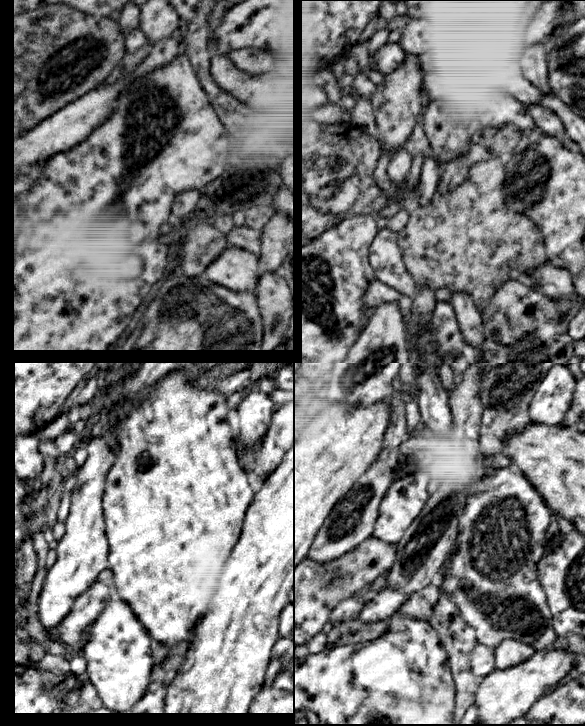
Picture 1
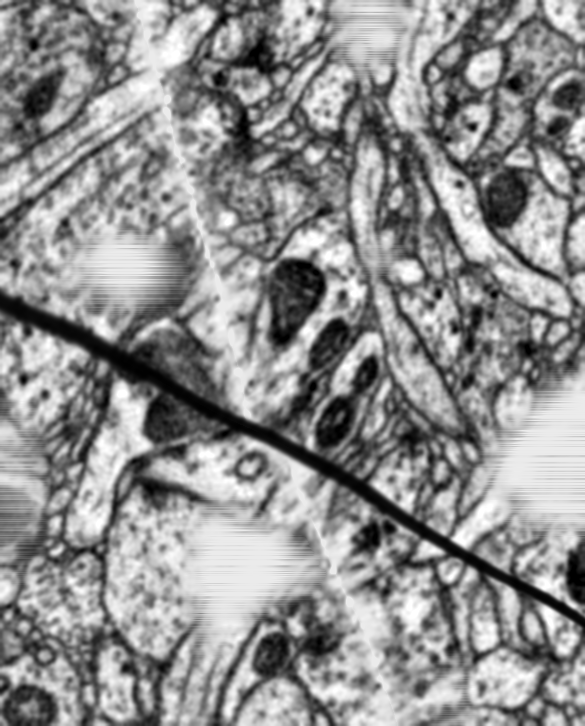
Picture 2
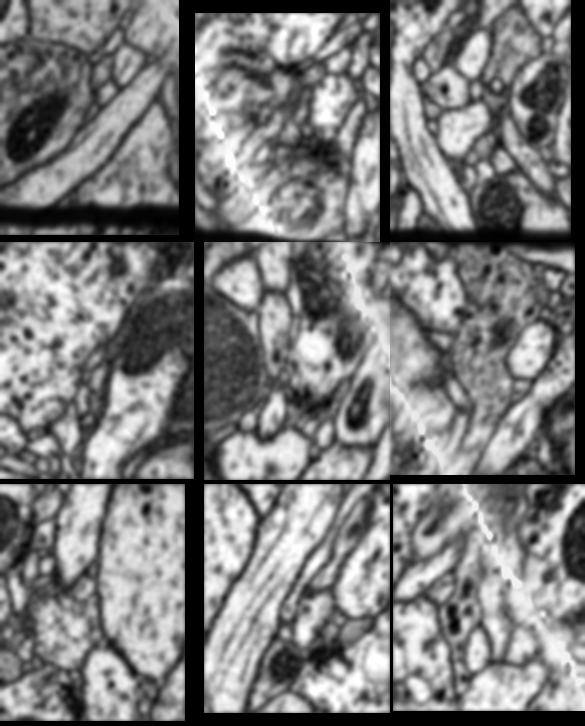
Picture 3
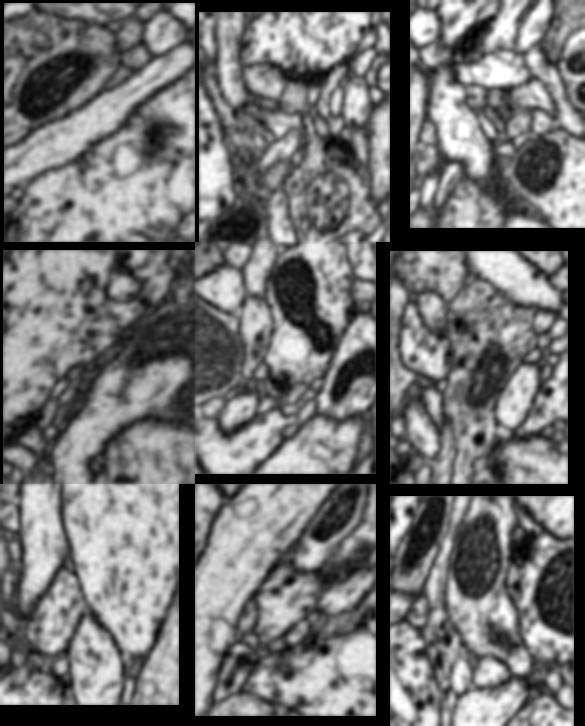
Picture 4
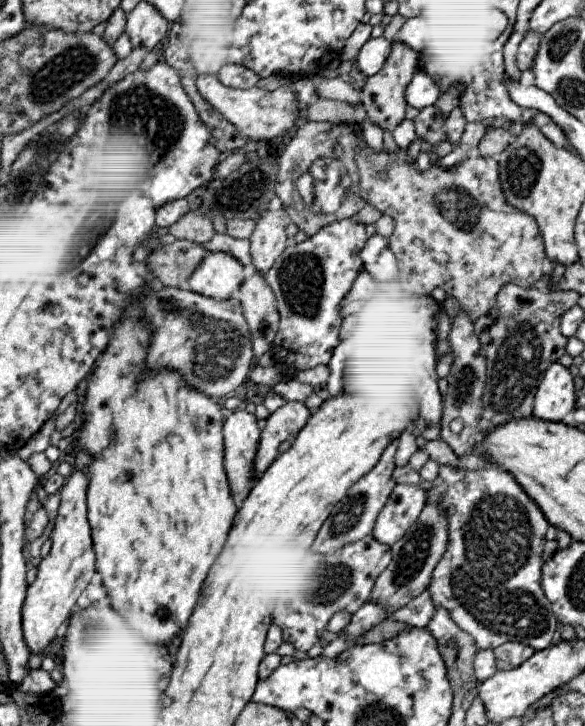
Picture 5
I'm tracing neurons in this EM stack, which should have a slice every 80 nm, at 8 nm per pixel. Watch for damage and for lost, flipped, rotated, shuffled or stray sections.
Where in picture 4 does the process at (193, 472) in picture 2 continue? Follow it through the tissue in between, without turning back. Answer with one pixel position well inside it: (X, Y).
(231, 457)

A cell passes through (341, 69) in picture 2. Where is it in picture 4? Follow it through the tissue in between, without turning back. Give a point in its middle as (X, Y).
(356, 108)

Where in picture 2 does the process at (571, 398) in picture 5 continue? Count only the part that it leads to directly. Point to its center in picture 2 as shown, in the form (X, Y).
(512, 409)

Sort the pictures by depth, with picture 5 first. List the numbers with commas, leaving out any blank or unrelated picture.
5, 1, 4, 3, 2

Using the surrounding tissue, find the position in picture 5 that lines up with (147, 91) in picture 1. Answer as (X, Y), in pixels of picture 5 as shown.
(133, 104)

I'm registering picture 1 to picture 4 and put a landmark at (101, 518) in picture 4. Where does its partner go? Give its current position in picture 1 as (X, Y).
(143, 526)

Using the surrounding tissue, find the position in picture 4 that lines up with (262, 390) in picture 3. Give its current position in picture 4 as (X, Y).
(235, 381)

